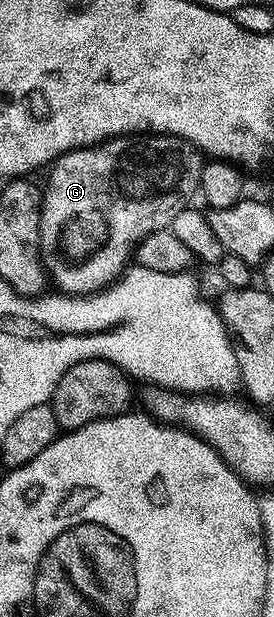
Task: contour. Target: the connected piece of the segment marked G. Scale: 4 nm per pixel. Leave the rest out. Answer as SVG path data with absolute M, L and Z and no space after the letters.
M143 133L112 137L101 145L87 145L85 149L70 149L49 168L50 183L42 195L40 237L42 257L49 276L66 295L85 295L105 289L117 281L132 257L132 246L149 233L169 229L172 219L180 215L199 192L203 154L183 137L168 133Z

